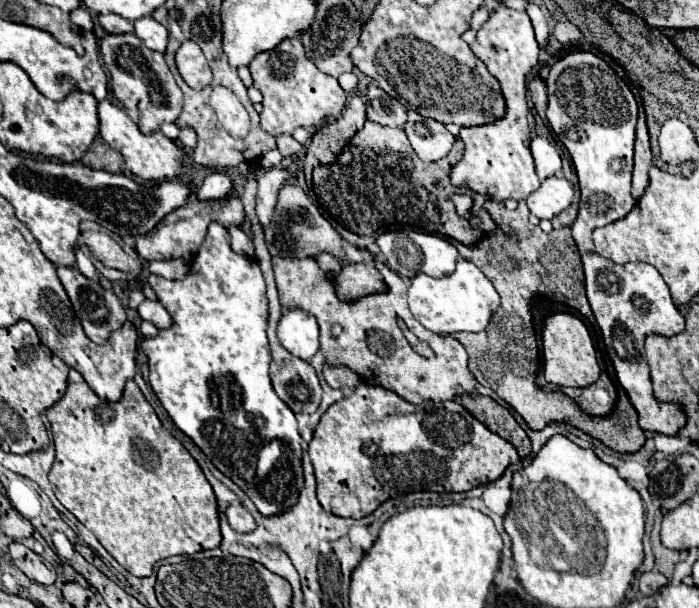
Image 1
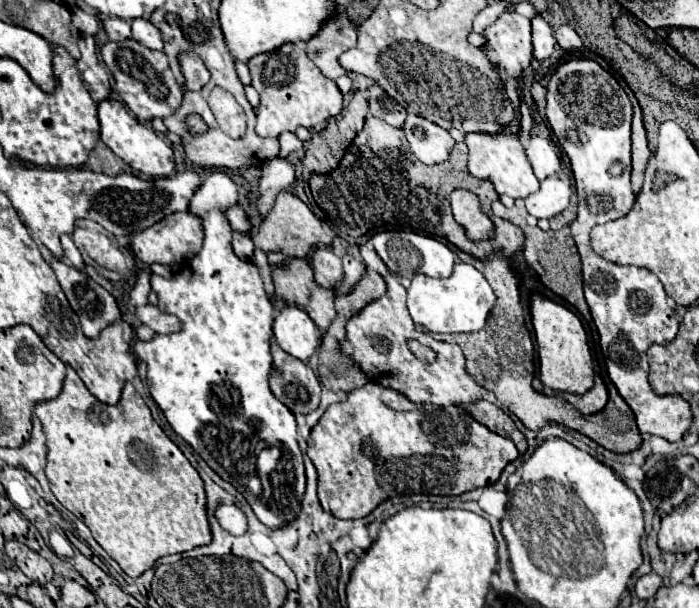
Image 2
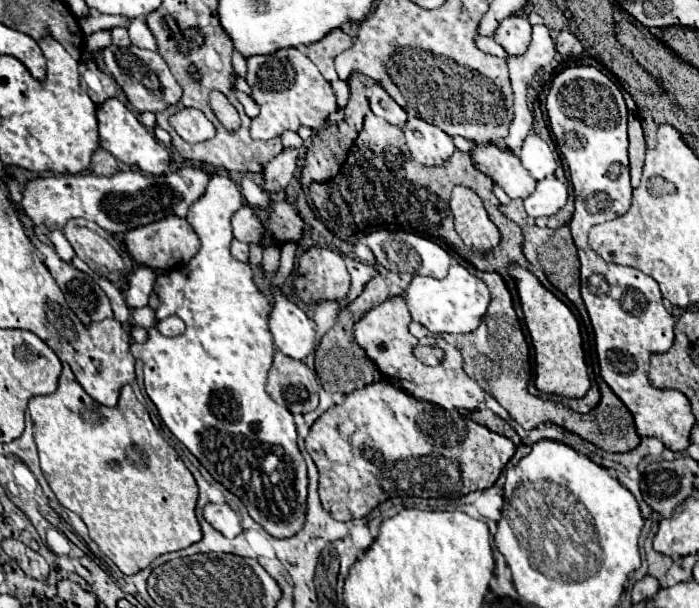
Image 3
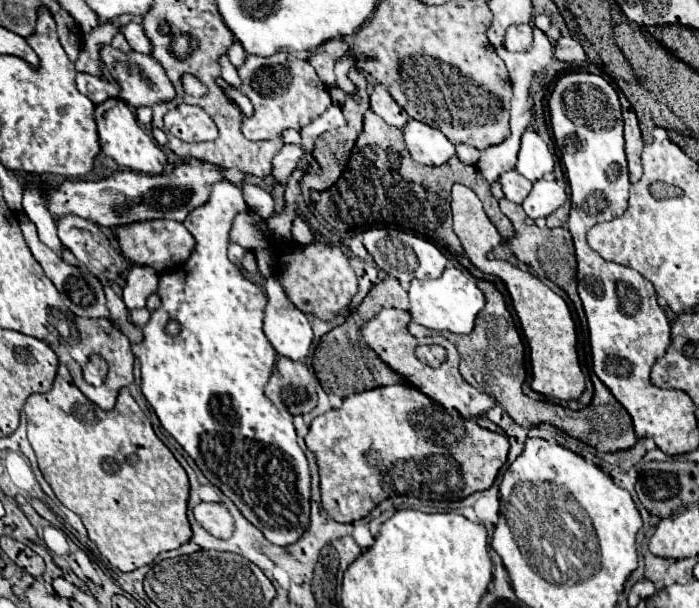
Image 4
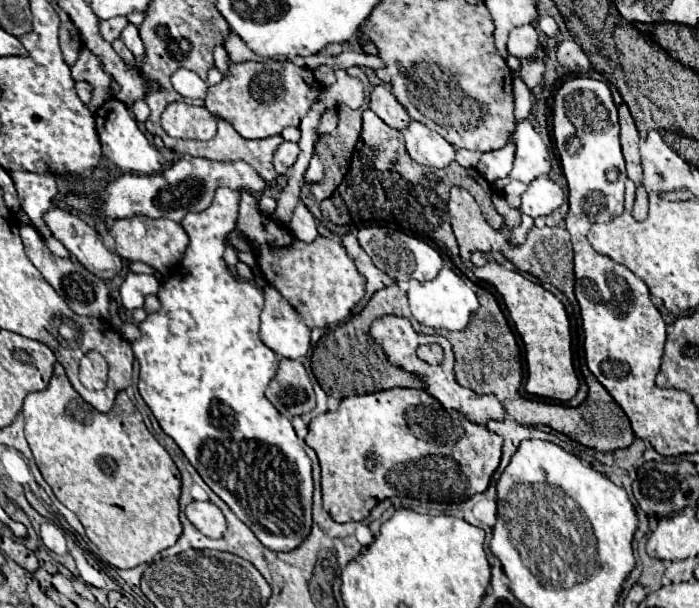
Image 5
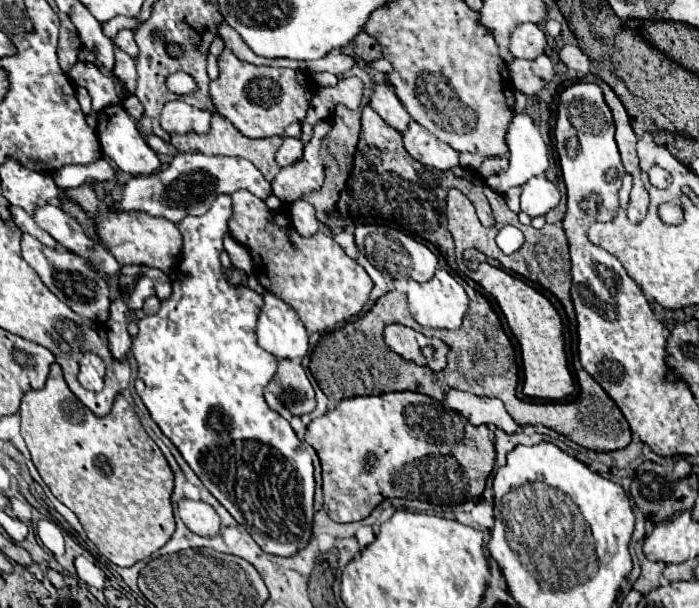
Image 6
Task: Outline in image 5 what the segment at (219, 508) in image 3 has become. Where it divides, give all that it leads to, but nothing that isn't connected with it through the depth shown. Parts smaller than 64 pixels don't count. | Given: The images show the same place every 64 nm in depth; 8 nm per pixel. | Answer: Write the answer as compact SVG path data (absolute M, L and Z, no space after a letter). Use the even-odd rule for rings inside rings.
M192 502L184 514L208 538L220 538L226 534L226 518L212 502Z

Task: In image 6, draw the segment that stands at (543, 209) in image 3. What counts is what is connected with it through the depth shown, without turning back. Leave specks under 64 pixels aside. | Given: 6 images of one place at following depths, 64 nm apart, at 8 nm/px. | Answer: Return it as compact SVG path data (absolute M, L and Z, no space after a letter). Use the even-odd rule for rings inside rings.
M534 176L522 186L520 210L530 218L546 216L560 204L560 190L546 176Z

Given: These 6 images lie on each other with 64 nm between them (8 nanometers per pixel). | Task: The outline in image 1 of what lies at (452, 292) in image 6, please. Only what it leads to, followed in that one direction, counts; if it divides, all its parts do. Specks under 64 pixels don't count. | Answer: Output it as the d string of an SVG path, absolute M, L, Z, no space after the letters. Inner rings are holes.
M458 260L458 266L450 276L432 278L428 274L418 274L412 278L412 284L408 288L408 304L410 312L420 320L420 324L432 332L482 332L488 328L492 314L500 306L500 294L472 262Z

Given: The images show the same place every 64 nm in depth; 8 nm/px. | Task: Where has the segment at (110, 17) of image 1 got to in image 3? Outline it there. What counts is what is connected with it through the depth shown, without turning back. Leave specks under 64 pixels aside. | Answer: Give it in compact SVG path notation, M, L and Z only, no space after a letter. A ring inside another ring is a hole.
M124 26L112 28L110 34L112 34L112 44L116 44L116 46L128 46L128 44L130 44L130 40L128 40L128 30L126 30Z

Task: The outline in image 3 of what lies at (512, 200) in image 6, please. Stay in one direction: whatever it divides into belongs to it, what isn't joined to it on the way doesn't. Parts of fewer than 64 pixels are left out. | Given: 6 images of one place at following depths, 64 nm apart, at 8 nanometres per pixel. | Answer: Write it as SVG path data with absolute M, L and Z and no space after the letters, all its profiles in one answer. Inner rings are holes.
M472 144L472 166L490 176L490 180L512 200L524 200L536 190L536 180L510 148L498 148L496 144Z

